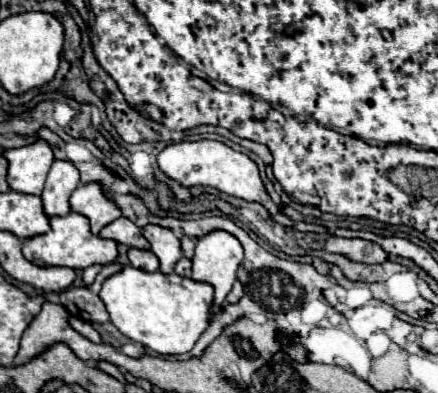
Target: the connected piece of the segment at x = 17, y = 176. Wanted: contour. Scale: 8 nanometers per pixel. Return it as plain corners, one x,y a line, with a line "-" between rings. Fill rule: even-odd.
36,139
30,145
4,151
8,159
8,183
12,191
40,195
50,165
54,161
54,153
46,141

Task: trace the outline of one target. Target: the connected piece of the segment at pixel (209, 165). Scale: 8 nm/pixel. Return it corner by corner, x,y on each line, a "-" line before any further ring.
202,139
199,141
182,141
182,143
172,143
166,149
160,151
158,155
158,165
160,169
176,179
178,183
186,185
186,187
196,187
196,185
206,185
206,187
214,187
226,195
234,195
246,201
258,201
262,203
274,221
278,221
284,227
294,227
298,231
314,231
314,233
324,233
328,231
326,227
318,225
318,223
304,223
304,221
294,221
290,219
286,213
280,211
278,205
274,205
274,201
270,199
262,179
260,179
260,171
258,165
244,153
230,149
228,145
220,143
217,140

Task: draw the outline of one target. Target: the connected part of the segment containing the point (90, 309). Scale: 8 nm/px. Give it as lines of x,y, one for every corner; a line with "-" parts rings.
110,263
104,265
96,277
96,281
90,287
68,287
66,291
60,293
60,303
68,309
70,315
82,317
84,321
98,321
106,323
108,313
106,305
102,305
102,299
98,297
102,283
112,276
112,273
120,271
122,265

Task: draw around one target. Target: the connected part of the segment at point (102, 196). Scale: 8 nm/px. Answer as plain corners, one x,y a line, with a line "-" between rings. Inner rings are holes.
100,181
78,185
78,189
70,197
70,207
72,211
82,213
90,219
92,233
100,233
102,227
122,215
118,205
114,205
114,201
106,197
106,187

